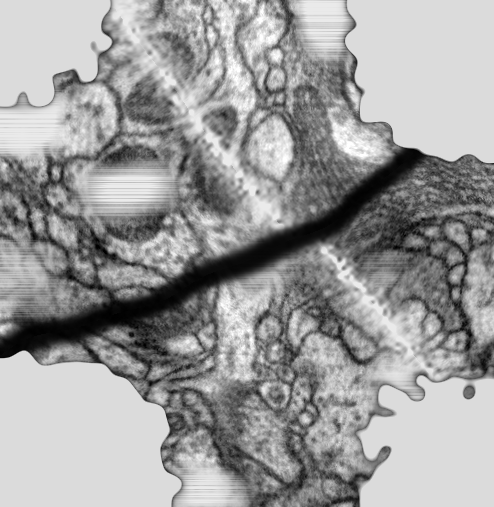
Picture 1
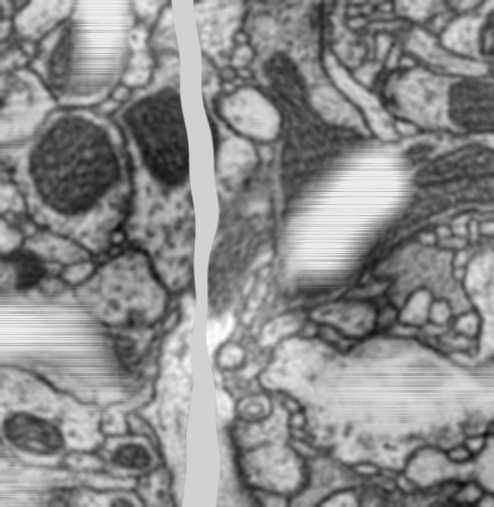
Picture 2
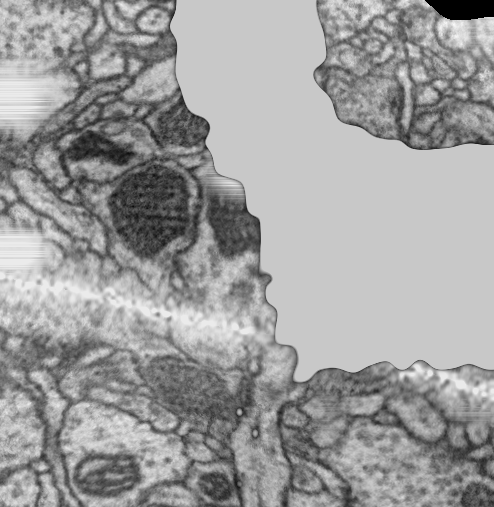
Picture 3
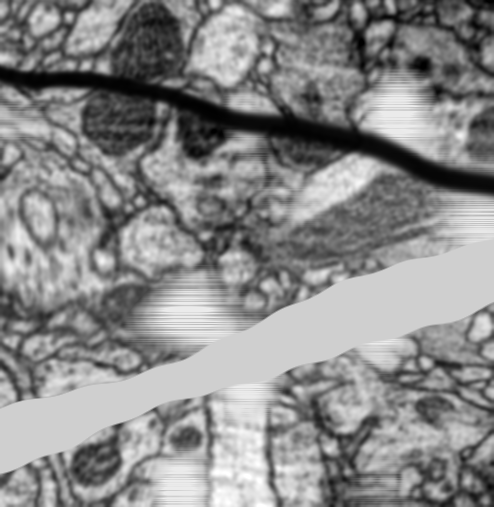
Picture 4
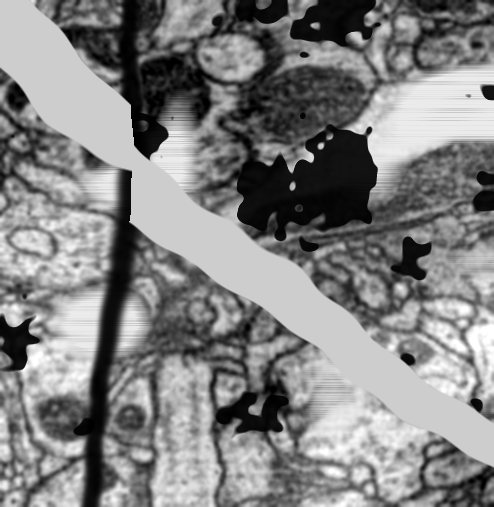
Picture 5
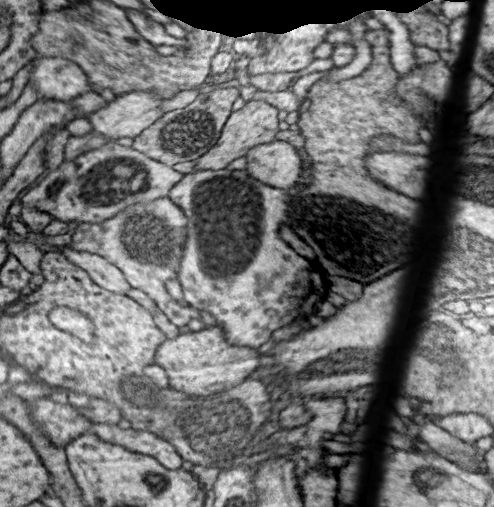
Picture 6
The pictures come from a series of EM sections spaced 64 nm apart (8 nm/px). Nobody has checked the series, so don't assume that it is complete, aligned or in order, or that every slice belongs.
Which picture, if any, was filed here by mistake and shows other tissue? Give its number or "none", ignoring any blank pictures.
none

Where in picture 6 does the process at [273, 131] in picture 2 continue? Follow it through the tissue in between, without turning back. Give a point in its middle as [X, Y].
[274, 162]

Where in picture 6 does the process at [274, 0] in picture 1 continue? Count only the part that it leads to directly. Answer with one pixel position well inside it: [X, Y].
[252, 126]

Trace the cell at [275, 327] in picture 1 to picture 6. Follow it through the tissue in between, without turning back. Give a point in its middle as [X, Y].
[293, 417]

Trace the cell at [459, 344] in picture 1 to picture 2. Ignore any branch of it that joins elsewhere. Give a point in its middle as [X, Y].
[470, 323]

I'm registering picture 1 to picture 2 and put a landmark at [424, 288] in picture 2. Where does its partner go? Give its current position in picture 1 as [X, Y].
[419, 299]

